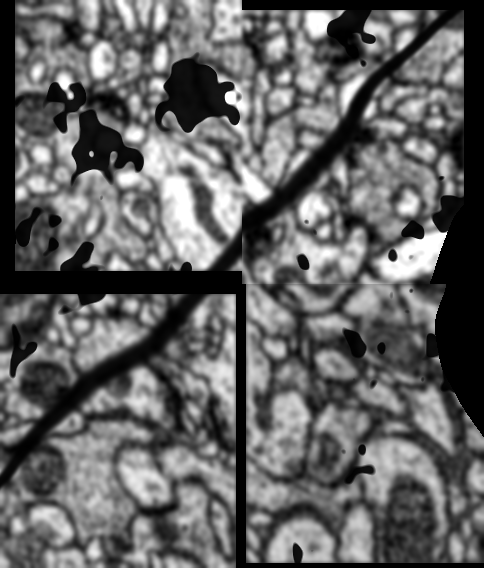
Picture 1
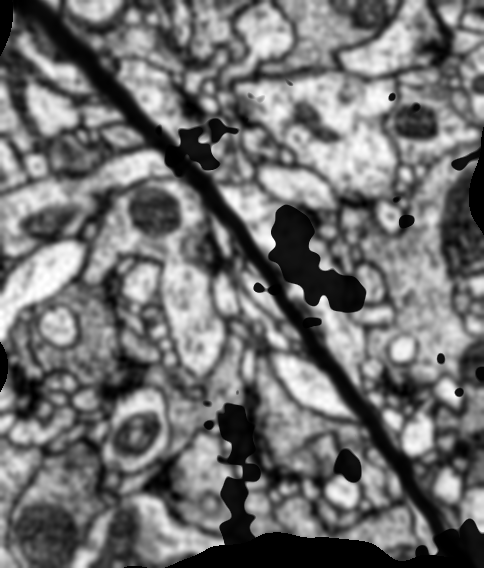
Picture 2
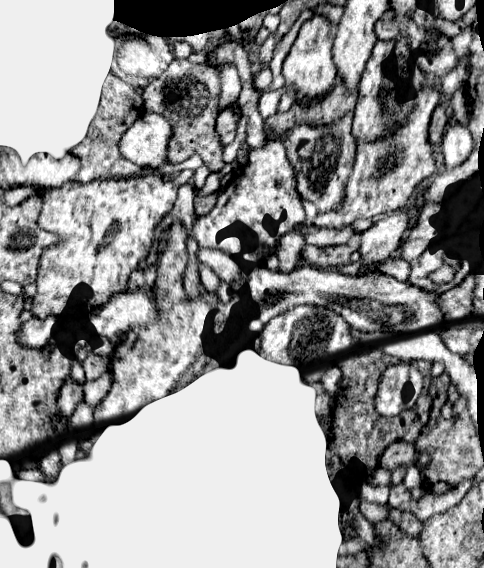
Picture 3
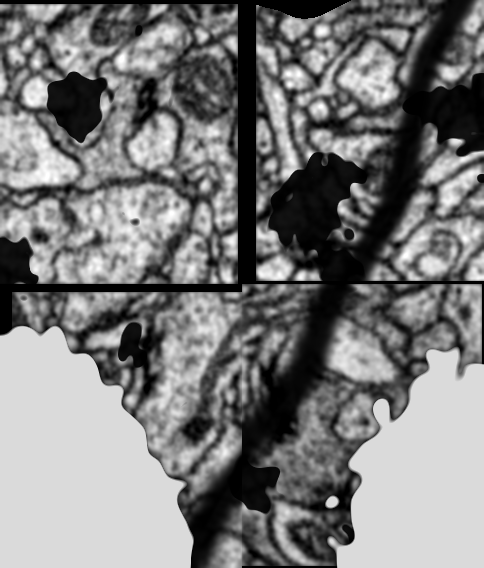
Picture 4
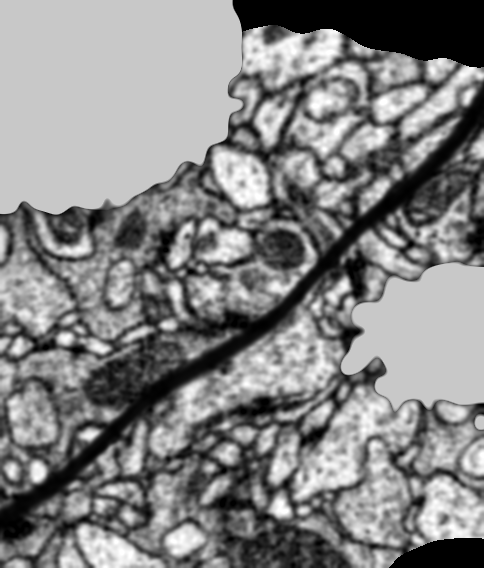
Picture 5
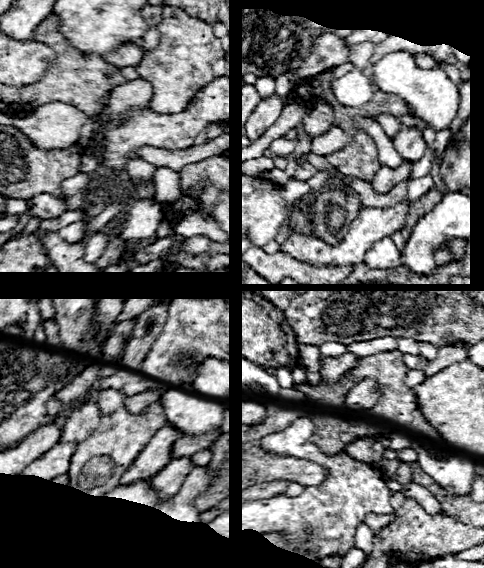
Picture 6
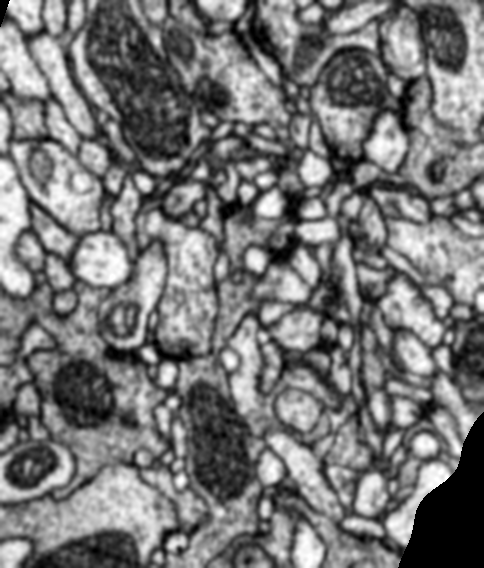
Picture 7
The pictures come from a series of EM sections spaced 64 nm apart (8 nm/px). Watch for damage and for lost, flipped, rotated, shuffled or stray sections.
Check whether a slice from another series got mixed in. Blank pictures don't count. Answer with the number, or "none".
none

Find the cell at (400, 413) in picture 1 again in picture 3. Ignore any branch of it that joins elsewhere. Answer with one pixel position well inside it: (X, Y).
(317, 237)

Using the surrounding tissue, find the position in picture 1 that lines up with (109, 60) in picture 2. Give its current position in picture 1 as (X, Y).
(297, 481)

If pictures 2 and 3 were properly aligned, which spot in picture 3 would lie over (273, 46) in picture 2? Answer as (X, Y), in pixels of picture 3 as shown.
(145, 149)

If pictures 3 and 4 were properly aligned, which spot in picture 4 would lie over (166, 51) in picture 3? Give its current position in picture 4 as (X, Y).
(186, 29)

